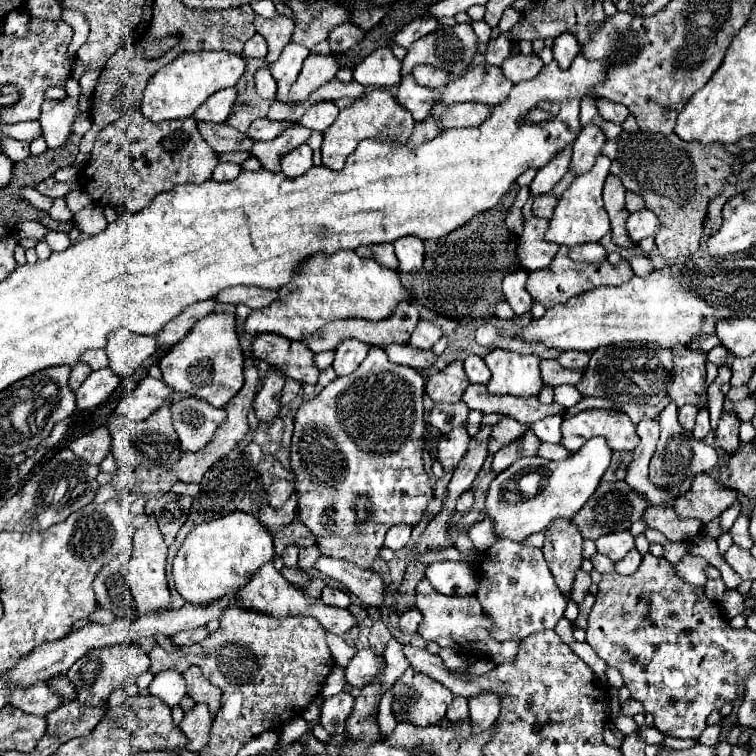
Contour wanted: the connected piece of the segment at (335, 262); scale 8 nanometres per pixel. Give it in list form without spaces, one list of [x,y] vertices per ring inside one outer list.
[[[336,251],[334,255],[314,255],[302,265],[288,287],[282,287],[278,301],[252,311],[246,319],[250,335],[276,333],[292,341],[302,341],[334,319],[382,321],[390,317],[402,301],[412,301],[412,293],[400,283],[398,271],[386,269],[372,259],[358,257],[354,251]]]

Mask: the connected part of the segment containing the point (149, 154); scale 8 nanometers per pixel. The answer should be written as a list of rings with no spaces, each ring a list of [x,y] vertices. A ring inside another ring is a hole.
[[[134,111],[98,133],[78,183],[92,201],[104,207],[118,207],[124,213],[136,213],[150,205],[156,195],[176,185],[208,181],[216,165],[218,155],[200,137],[192,117],[152,123],[140,111]]]

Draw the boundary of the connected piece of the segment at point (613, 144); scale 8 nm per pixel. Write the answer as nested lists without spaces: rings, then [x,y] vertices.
[[[626,133],[614,141],[606,141],[604,155],[612,159],[610,173],[618,175],[628,191],[644,197],[646,209],[654,211],[660,219],[660,233],[656,235],[656,247],[668,263],[684,261],[700,249],[702,225],[712,199],[716,199],[728,177],[732,175],[732,165],[740,163],[738,155],[724,151],[718,145],[686,143],[676,133]]]

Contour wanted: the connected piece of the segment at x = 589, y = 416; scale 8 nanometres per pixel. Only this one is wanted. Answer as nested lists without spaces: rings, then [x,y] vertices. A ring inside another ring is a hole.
[[[586,409],[562,421],[562,445],[572,453],[596,435],[602,435],[612,451],[632,451],[638,445],[636,425],[622,411]]]

